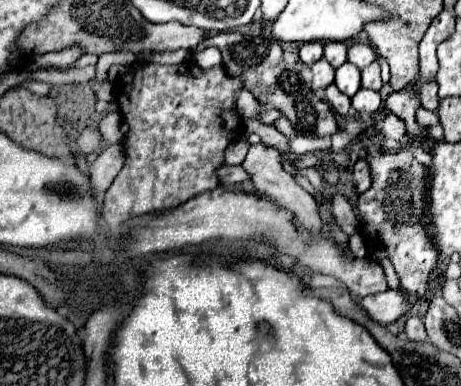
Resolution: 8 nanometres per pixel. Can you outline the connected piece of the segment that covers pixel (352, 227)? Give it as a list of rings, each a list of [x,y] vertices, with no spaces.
[[[333,192],[333,216],[337,220],[337,224],[341,226],[341,230],[349,236],[359,232],[359,220],[351,208],[351,204],[347,202],[347,198],[339,192]]]

